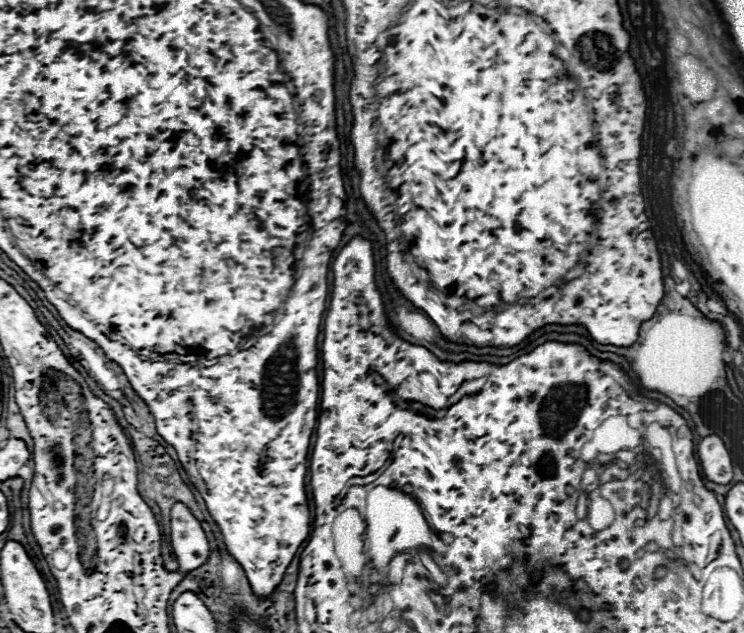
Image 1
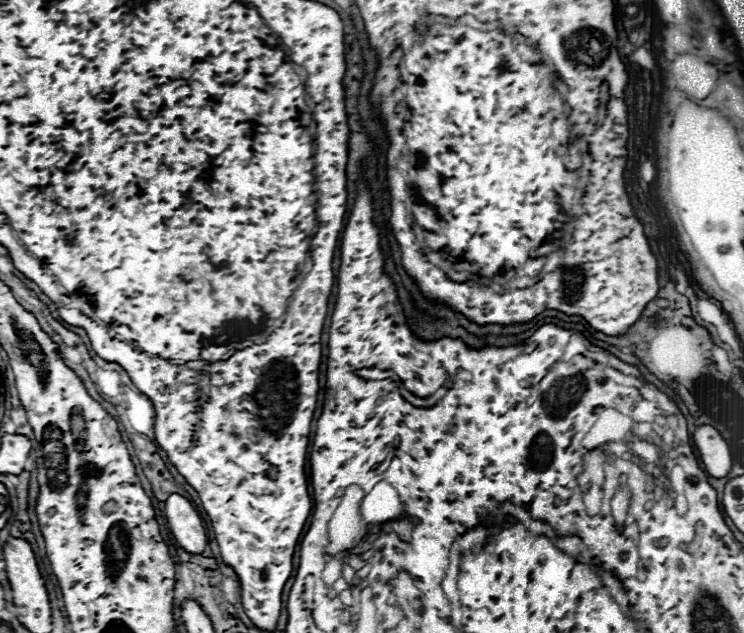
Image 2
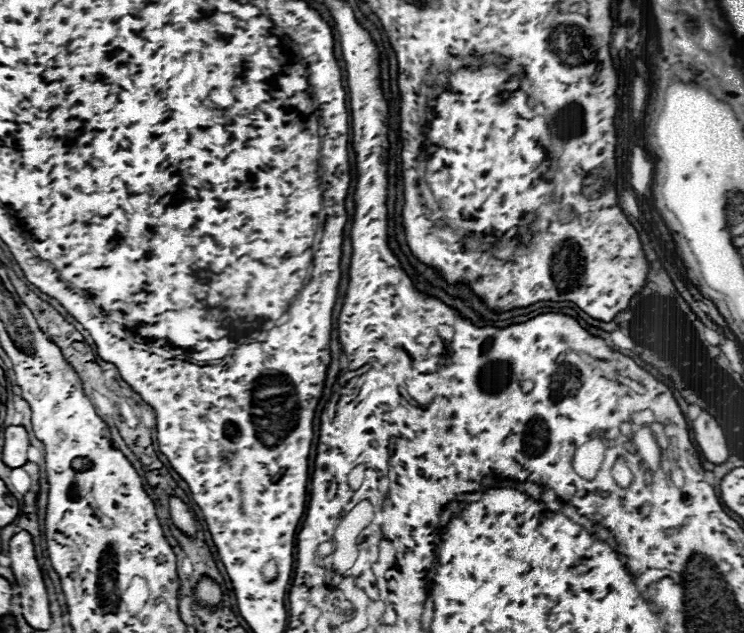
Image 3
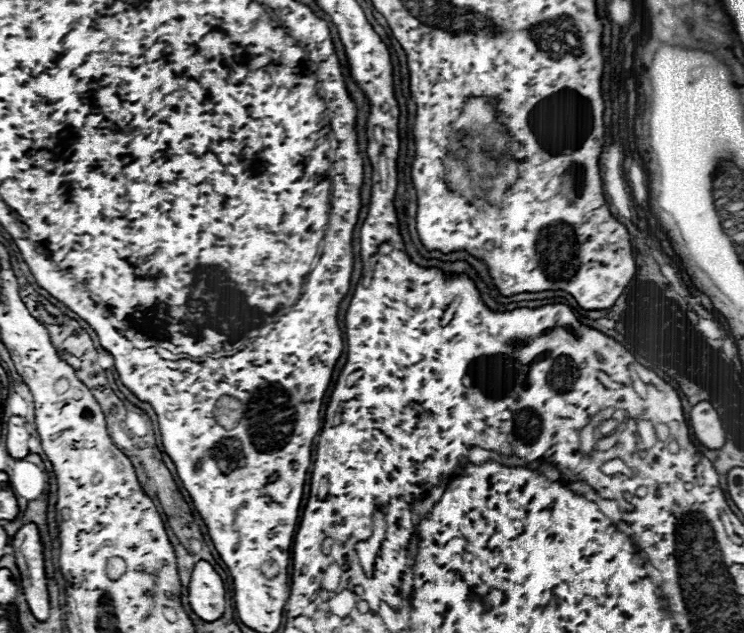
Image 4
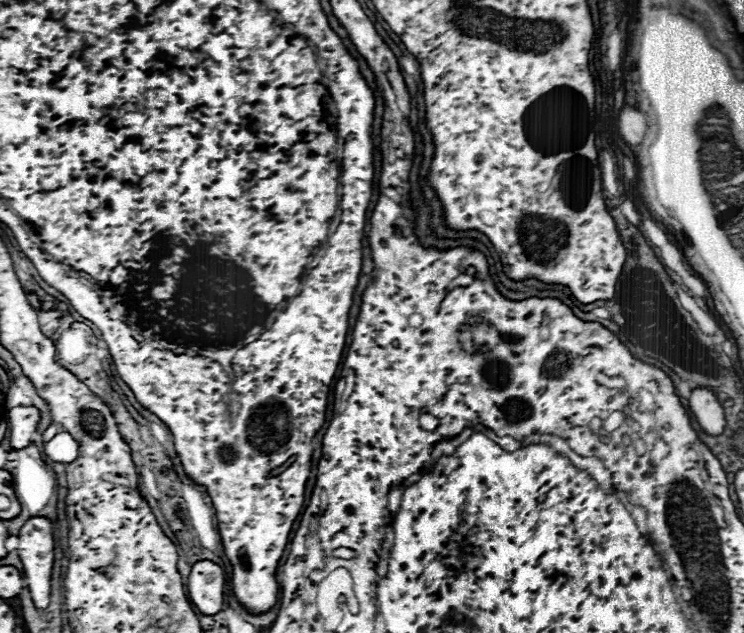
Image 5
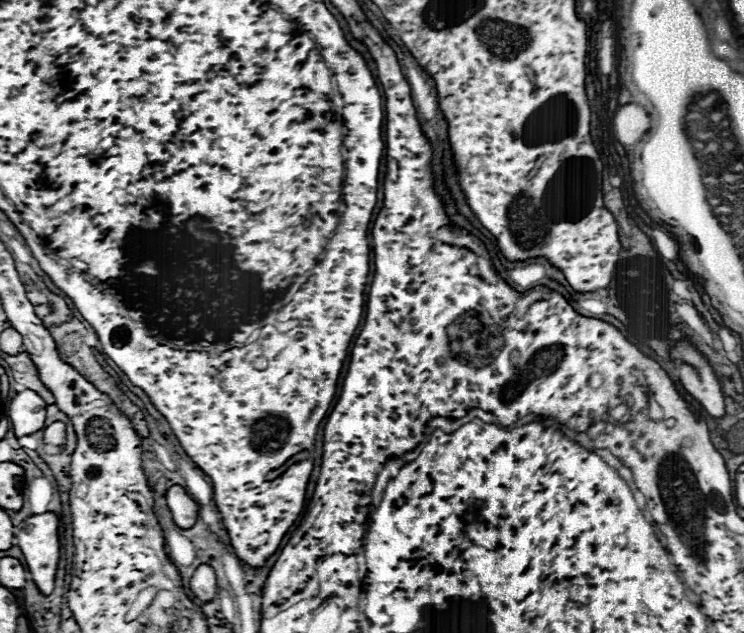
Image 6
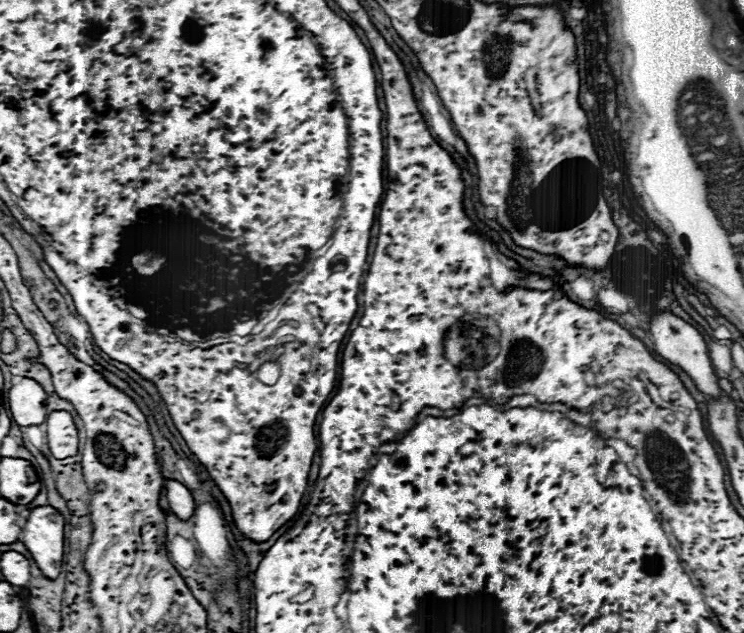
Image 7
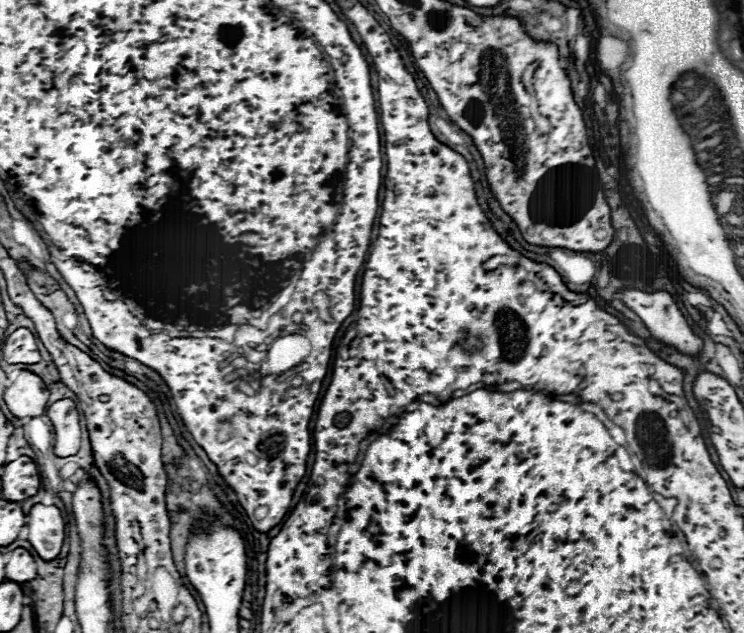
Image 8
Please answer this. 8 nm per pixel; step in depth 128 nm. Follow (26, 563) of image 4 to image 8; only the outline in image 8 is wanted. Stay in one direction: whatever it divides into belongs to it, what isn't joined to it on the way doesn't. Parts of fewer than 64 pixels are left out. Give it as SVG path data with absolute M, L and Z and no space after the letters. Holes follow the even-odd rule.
M36 504L28 514L28 523L18 536L32 544L42 560L52 560L60 554L64 542L64 518L56 506Z

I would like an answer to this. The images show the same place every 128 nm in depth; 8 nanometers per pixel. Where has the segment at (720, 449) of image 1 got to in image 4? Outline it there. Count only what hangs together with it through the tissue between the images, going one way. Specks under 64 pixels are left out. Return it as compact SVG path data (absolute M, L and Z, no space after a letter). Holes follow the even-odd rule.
M702 400L690 410L690 426L694 436L708 448L720 448L724 444L724 428L718 412L708 400Z

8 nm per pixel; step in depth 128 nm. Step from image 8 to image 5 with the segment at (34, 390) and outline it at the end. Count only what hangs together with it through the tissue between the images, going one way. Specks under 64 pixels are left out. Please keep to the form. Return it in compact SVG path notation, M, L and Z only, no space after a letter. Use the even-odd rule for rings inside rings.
M16 406L8 412L8 424L10 424L10 444L12 448L20 450L26 448L32 442L32 434L38 428L40 422L40 410L34 406Z

